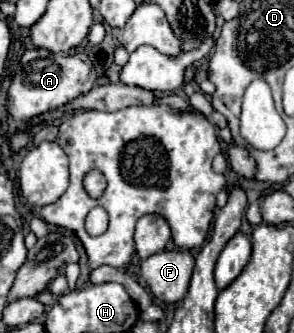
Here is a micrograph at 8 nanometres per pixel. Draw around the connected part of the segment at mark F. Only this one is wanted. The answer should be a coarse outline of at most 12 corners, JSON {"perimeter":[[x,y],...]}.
{"perimeter":[[164,250],[140,262],[160,302],[186,298],[194,256]]}

